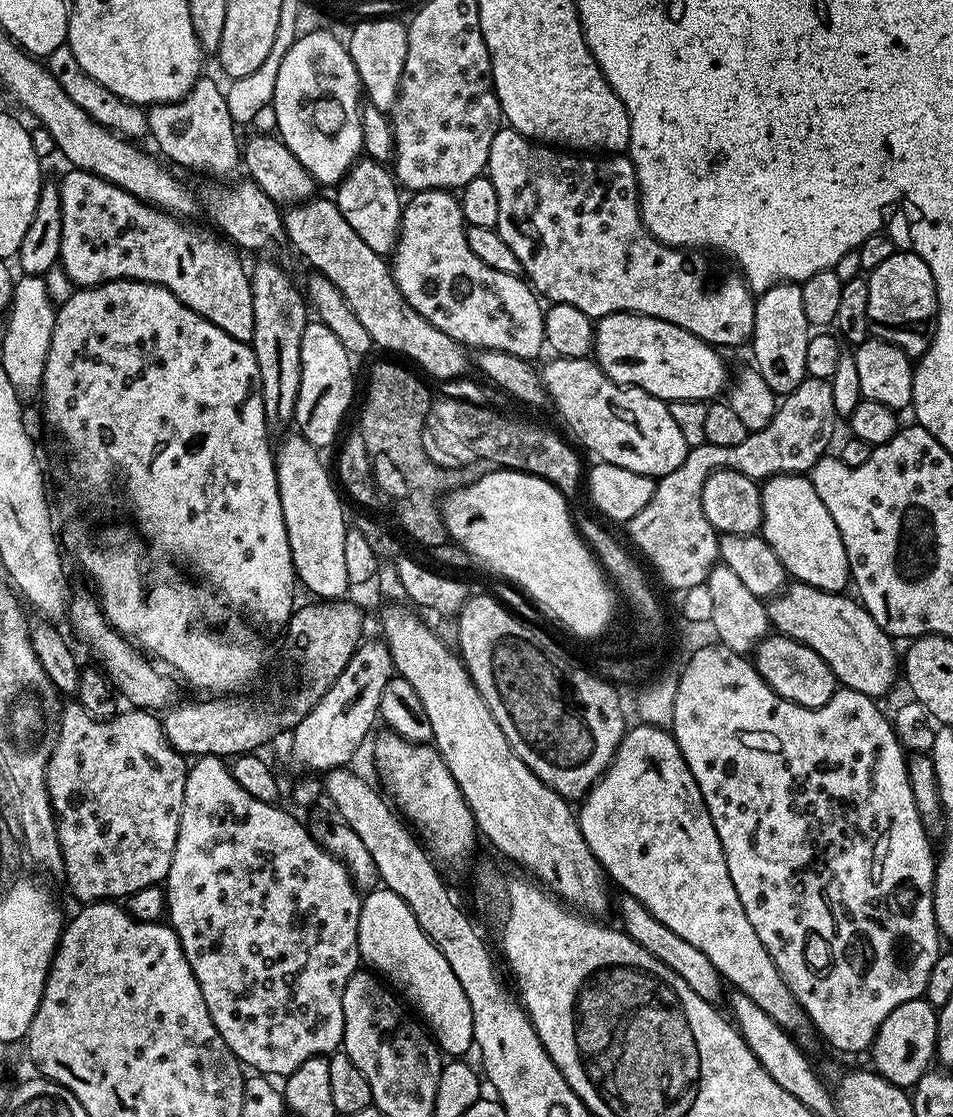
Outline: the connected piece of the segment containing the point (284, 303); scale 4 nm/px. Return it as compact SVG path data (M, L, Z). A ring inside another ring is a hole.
M260 258L256 265L251 265L250 279L252 281L252 301L254 302L254 334L250 341L252 345L252 352L256 355L256 361L258 362L258 370L260 371L260 385L262 386L262 398L264 399L264 413L268 419L268 427L273 433L283 433L284 427L287 424L291 425L296 418L296 403L298 402L298 388L300 386L300 359L302 358L302 334L306 330L306 326L310 323L310 308L306 303L306 296L303 291L300 292L296 289L296 284L292 281L292 276L283 268L280 264L275 264L274 261L268 260L272 258Z

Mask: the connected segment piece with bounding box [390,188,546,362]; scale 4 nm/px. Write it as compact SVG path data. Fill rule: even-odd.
M443 188L418 192L407 197L400 214L400 239L390 256L392 277L402 290L402 298L438 330L450 334L465 346L477 344L477 349L502 350L529 362L535 361L540 351L545 351L544 308L542 300L527 279L514 274L502 274L494 266L486 266L474 250L470 250L468 230L460 201L451 191Z

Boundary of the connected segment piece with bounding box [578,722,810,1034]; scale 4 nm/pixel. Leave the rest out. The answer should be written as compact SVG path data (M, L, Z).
M640 722L637 725L637 728L629 727L625 731L612 765L592 785L579 805L578 819L586 846L590 846L594 858L613 885L621 884L623 891L638 898L638 902L642 902L662 926L670 926L678 938L690 942L690 946L698 946L698 950L714 962L721 977L733 984L731 987L735 991L746 994L754 1006L766 1010L766 1014L770 1014L770 1018L788 1033L797 1034L804 1027L807 1029L810 1024L808 1015L794 998L790 986L786 986L766 946L758 942L758 934L754 934L754 926L750 926L750 918L746 918L746 910L742 910L738 890L734 890L734 882L730 882L722 842L718 842L718 830L714 830L702 790L698 790L694 774L690 774L690 766L686 766L686 758L682 758L676 737L671 731L654 724Z

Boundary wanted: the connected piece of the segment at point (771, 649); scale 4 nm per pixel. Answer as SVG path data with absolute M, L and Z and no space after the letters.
M769 634L756 645L754 649L754 663L760 671L760 676L774 689L779 696L794 702L798 706L817 708L826 706L830 698L836 693L838 681L836 675L826 666L826 662L810 646L799 644L789 636Z

